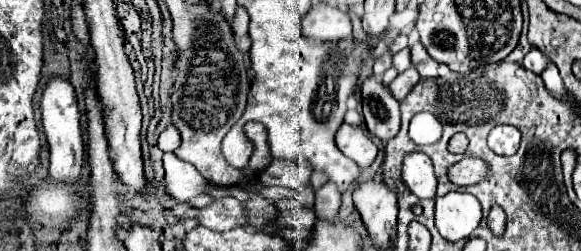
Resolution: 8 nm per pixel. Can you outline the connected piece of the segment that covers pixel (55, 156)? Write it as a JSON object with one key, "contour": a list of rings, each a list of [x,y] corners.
{"contour":[[[53,75],[39,99],[39,111],[41,111],[41,123],[43,123],[43,133],[47,137],[49,145],[49,175],[57,181],[77,181],[83,165],[83,137],[81,137],[81,113],[77,107],[75,91],[67,79],[61,75]]]}

